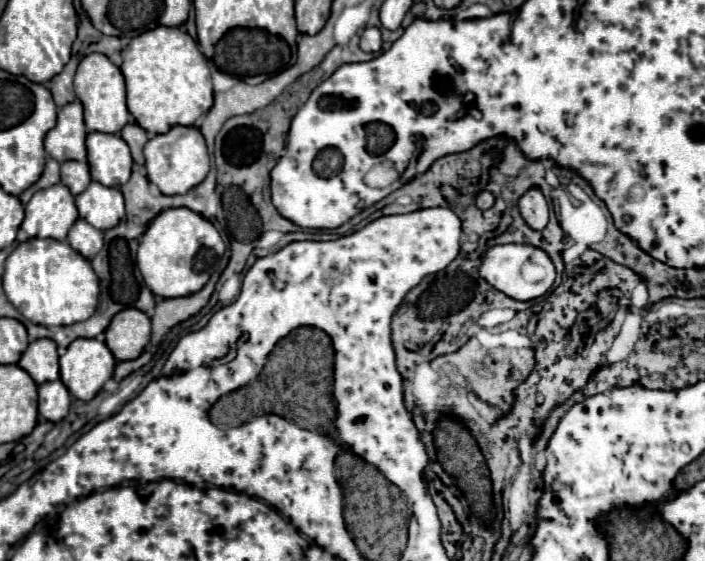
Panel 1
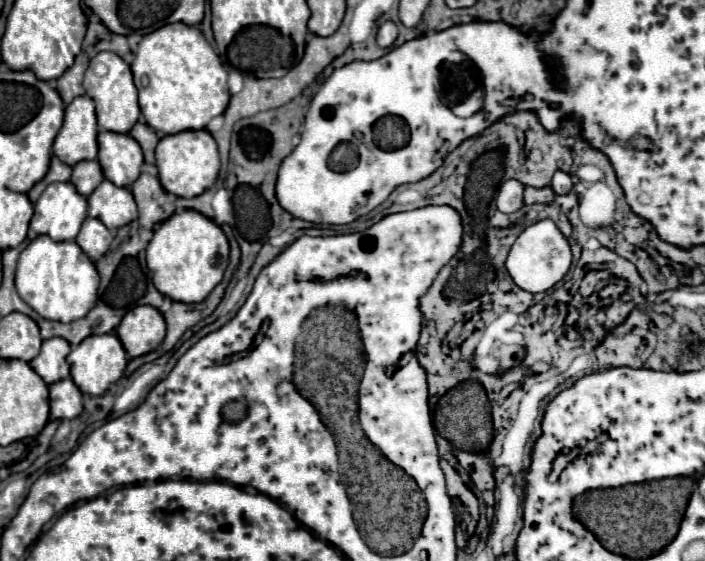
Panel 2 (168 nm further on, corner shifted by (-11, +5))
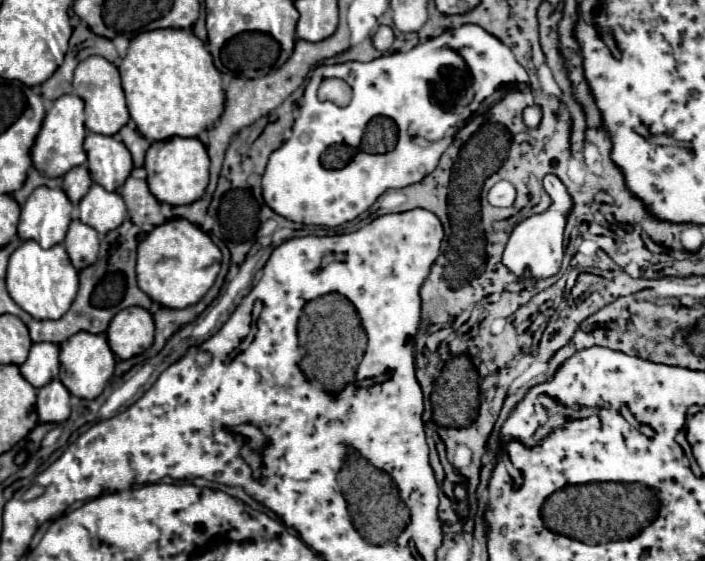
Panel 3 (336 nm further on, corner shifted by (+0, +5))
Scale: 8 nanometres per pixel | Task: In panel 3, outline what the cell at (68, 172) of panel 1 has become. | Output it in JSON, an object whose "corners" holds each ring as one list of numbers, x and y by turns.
{"corners":[[81,165,81,167,73,167,65,177,63,177,63,191,67,193,69,201,73,205,77,205,81,201,81,197,89,191,89,187,93,185,91,181,91,175,89,175,89,169,87,165]]}

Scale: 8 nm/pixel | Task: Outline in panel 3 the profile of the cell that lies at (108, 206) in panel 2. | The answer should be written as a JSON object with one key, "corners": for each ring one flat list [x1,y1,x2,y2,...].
{"corners":[[93,185,89,189,85,199,81,199,79,209,81,209,79,219,85,225,99,231,101,235,117,229,127,215,127,209,125,209,121,195,109,193,101,185]]}

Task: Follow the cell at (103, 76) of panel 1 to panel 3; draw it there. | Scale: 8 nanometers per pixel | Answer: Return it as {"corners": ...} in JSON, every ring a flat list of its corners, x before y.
{"corners":[[99,55,85,59,75,69,73,93,79,95,85,101,85,127,89,131,99,133,99,135,115,135,129,121,129,111,127,111,127,105,125,105,125,95,123,95,123,89,121,89,119,71,107,59,99,57]]}

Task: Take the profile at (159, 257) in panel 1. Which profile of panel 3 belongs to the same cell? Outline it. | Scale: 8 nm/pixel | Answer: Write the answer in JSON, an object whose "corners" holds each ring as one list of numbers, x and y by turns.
{"corners":[[171,219,157,225,137,249,137,285,163,307,189,307,215,283,221,269,221,251,197,225,187,219]]}

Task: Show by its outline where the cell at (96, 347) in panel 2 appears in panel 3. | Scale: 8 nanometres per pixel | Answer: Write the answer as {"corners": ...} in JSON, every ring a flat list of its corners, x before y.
{"corners":[[77,333,61,345,61,373,59,379,65,383,71,395,81,399,95,399,103,393,107,381,111,379,115,369,115,355,109,349,105,335,91,335,91,333]]}

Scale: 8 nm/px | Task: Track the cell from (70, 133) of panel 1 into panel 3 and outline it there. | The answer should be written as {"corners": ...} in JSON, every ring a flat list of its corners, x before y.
{"corners":[[61,95,59,99,53,101,53,107,47,111,41,131,31,147,31,161,33,167,47,179,53,177,63,177,69,169,83,165,87,161,87,155,83,151,83,139,87,135,84,124,84,101,77,95]]}

